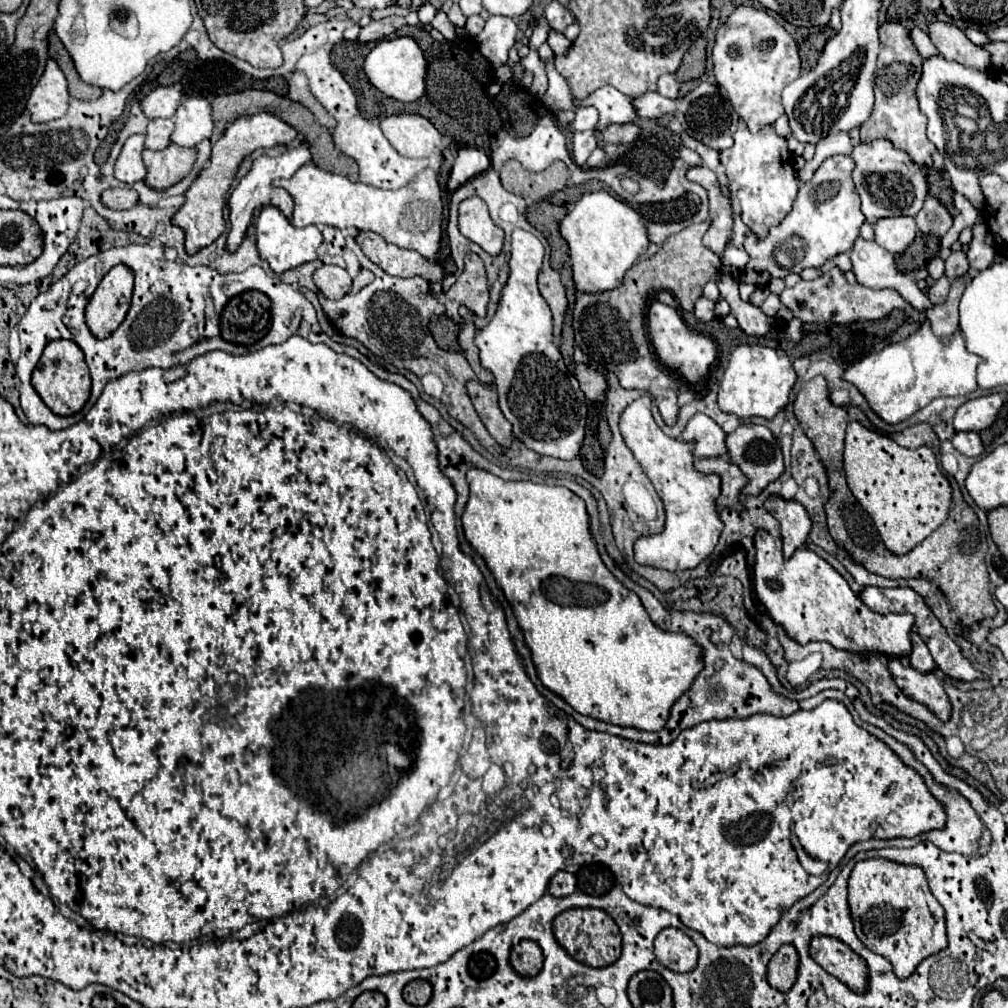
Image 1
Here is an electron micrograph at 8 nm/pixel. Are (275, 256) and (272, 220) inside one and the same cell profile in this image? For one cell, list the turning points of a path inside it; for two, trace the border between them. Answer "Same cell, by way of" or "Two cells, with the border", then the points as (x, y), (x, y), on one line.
Same cell, by way of (276, 238)

